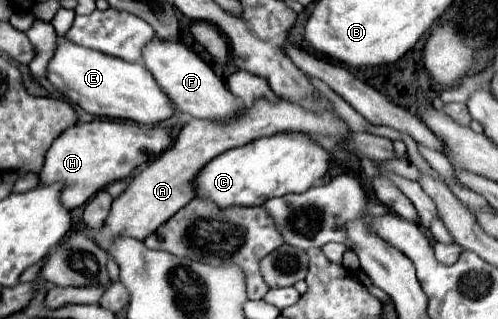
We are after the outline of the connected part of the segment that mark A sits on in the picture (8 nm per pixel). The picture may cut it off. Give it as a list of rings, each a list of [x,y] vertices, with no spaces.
[[[284,99],[276,101],[276,105],[268,105],[268,101],[256,101],[252,109],[244,109],[244,117],[240,117],[240,121],[228,121],[228,125],[216,125],[216,121],[212,123],[212,121],[190,119],[180,129],[174,143],[168,149],[164,149],[164,153],[158,159],[148,163],[148,167],[128,183],[126,191],[112,201],[112,209],[102,225],[100,235],[96,237],[98,247],[108,251],[116,237],[134,237],[138,241],[144,241],[164,221],[168,221],[180,207],[192,201],[194,193],[190,183],[204,163],[208,163],[210,159],[214,159],[216,155],[228,149],[242,147],[250,141],[282,131],[308,131],[311,135],[315,134],[316,141],[330,153],[338,148],[344,148],[346,135],[350,133],[344,121],[334,113],[332,117],[328,117],[328,113],[312,115],[306,109],[300,109],[300,105],[288,103]]]

